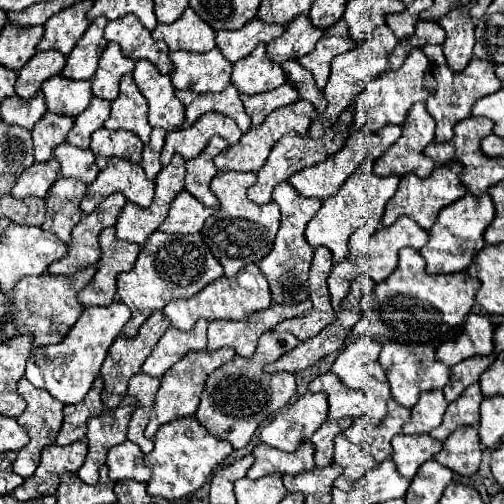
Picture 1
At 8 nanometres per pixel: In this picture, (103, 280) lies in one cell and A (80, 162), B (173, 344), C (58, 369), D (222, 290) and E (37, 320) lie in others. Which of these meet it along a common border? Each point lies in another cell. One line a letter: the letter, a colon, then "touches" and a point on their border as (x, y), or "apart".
A: apart
B: apart
C: touches (99, 305)
D: apart
E: touches (84, 287)

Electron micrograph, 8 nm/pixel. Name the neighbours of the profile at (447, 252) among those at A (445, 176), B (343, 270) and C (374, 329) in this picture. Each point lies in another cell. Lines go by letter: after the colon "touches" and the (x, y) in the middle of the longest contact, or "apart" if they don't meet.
A: touches (444, 207)
B: touches (427, 240)
C: touches (436, 274)

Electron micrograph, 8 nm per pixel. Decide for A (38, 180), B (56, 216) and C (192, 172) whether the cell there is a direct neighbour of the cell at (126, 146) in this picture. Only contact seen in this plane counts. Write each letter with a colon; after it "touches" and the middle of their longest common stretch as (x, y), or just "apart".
A: apart
B: apart
C: apart

